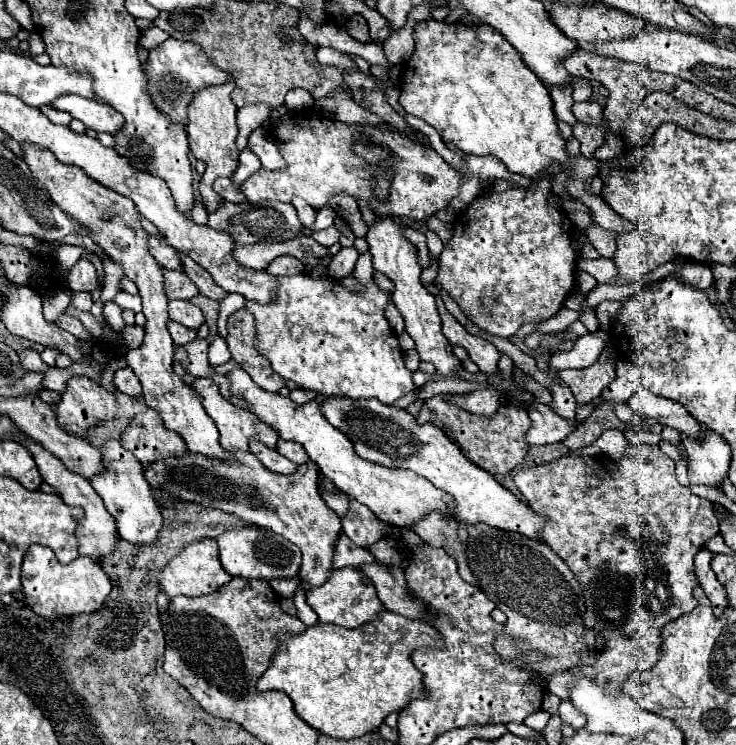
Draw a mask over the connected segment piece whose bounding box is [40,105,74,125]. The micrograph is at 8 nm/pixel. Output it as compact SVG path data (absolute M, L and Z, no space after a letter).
M42 105L42 107L40 107L40 111L42 111L42 113L44 113L52 123L58 123L58 125L68 125L68 123L74 119L70 113L58 111L58 109L50 107L50 105Z

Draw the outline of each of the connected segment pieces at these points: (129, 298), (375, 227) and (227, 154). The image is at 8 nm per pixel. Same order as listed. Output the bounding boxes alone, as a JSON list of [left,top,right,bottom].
[[116,295,142,313],[366,217,462,377],[186,79,238,213]]

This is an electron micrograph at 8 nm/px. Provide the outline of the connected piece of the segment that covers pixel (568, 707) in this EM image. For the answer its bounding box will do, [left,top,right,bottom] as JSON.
[560,699,586,729]

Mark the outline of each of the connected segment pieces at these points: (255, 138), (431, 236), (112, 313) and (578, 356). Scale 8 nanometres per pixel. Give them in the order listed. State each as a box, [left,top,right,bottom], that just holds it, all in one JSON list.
[[248,127,286,171],[425,231,444,262],[104,301,126,331],[548,331,608,371]]

